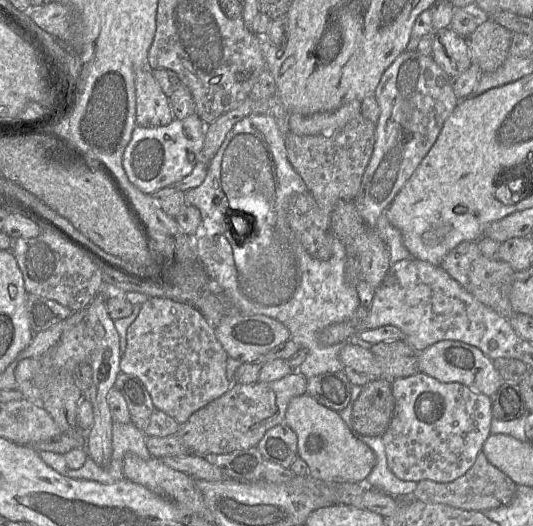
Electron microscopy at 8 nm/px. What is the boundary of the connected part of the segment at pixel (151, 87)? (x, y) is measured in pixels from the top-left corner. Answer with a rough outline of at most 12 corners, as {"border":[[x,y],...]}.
{"border":[[153,70],[135,76],[136,123],[166,126],[169,97]]}

